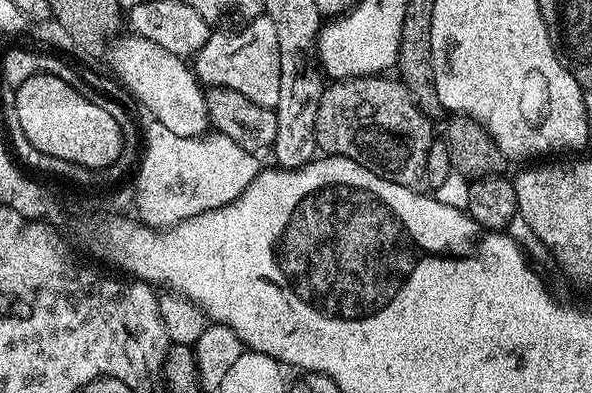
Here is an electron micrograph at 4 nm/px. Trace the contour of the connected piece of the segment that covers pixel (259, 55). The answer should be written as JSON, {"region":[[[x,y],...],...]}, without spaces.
{"region":[[[266,16],[254,18],[242,28],[219,28],[193,55],[195,77],[207,88],[239,92],[253,104],[274,107],[281,96],[281,52],[277,48],[277,27]]]}

